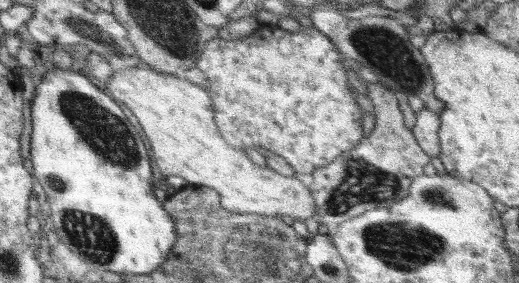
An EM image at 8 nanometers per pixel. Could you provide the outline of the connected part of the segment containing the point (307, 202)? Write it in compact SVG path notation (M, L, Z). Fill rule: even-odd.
M141 62L139 66L115 72L102 86L117 103L124 103L132 114L138 118L138 122L144 130L152 147L154 158L152 162L165 177L177 175L187 180L192 185L202 185L216 190L221 196L221 205L228 211L236 214L252 213L266 216L292 216L295 220L308 220L317 214L312 191L307 188L297 176L289 177L278 174L270 168L260 168L241 148L228 144L220 134L214 110L212 110L212 99L208 98L204 87L196 86L189 80L184 80L172 74L164 74L154 70L151 66Z

